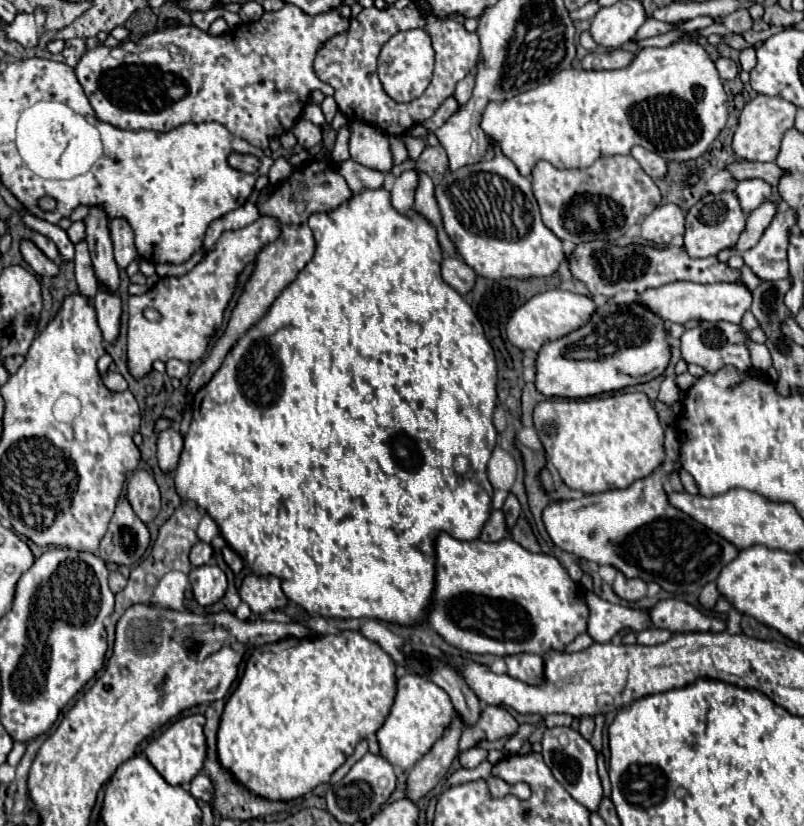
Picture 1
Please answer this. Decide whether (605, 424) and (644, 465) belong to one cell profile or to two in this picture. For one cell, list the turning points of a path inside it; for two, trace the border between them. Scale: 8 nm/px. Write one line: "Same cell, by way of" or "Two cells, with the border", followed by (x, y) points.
Same cell, by way of (625, 444)

